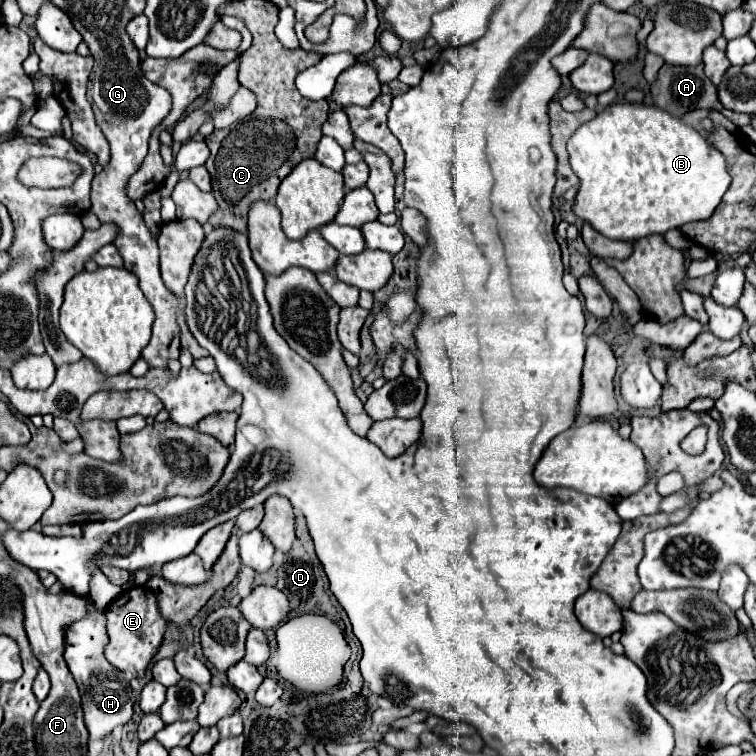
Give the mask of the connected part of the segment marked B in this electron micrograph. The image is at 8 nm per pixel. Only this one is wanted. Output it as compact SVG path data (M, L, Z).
M612 103L592 121L584 123L568 141L570 167L580 179L574 213L610 239L638 241L642 237L676 229L690 221L708 219L730 187L724 155L696 129L668 111L646 103Z

